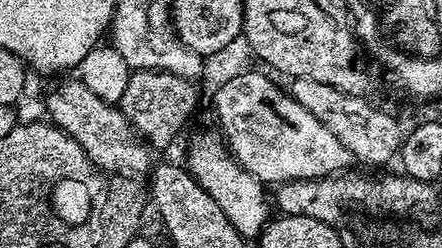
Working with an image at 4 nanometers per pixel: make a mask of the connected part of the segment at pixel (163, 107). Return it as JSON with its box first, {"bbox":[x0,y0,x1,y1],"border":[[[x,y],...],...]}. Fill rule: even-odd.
{"bbox":[117,70,199,149],"border":[[[134,70],[117,106],[150,148],[165,149],[178,137],[199,101],[199,91],[193,81],[188,76],[168,71]]]}

